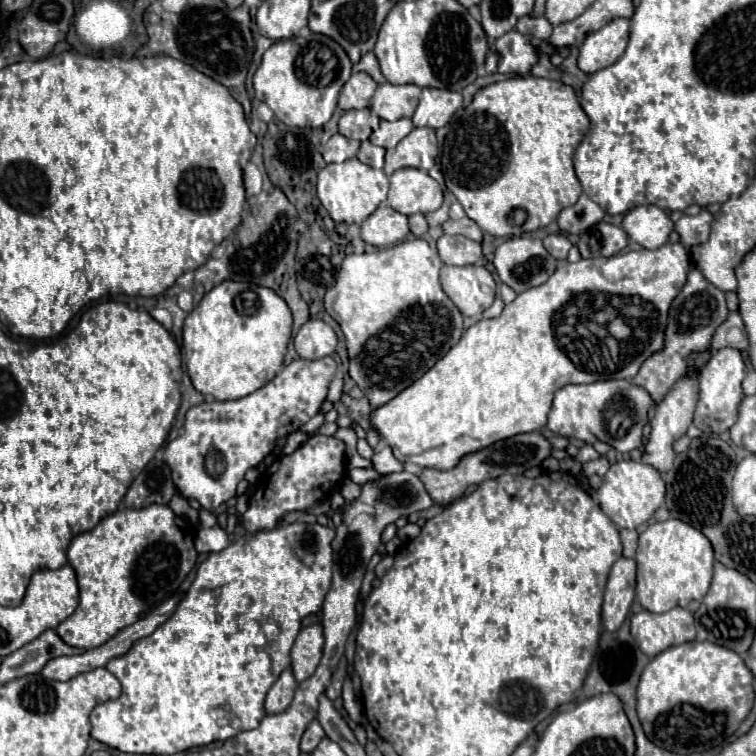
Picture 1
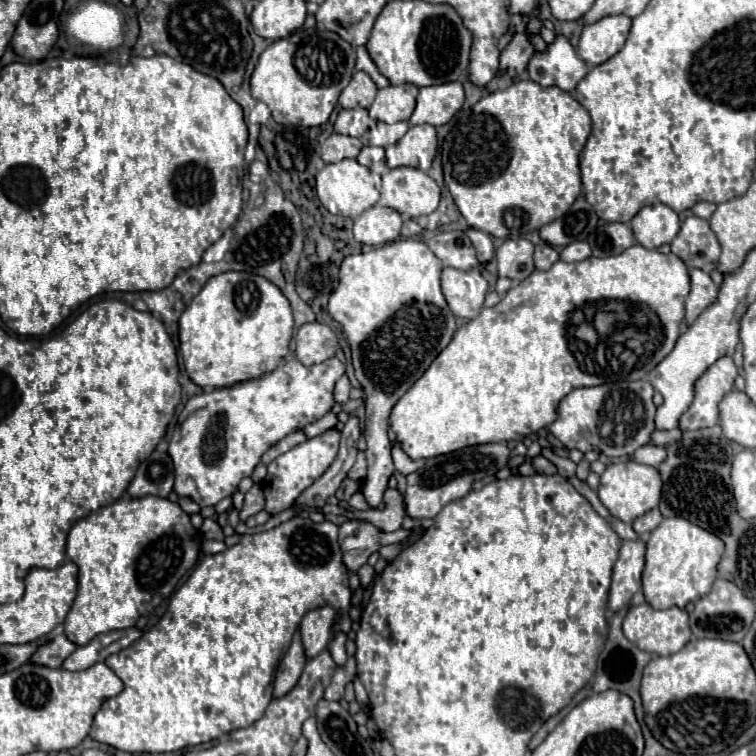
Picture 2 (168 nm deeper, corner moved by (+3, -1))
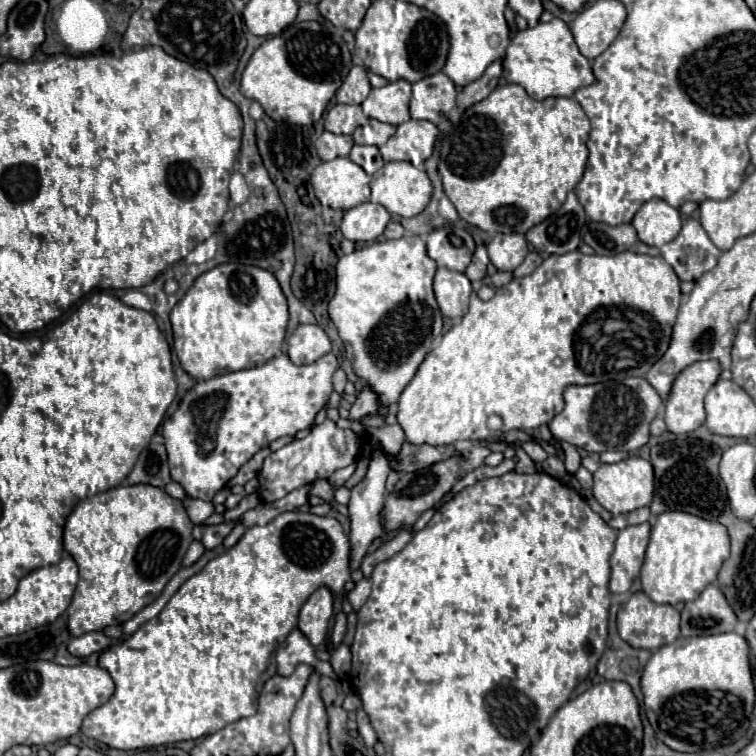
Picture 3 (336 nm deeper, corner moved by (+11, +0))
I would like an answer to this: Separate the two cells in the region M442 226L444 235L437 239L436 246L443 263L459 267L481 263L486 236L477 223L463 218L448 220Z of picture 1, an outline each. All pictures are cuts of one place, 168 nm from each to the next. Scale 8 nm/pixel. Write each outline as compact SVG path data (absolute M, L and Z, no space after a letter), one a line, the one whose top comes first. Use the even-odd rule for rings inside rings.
M463 218L460 220L448 220L442 225L442 229L444 230L444 234L453 235L459 234L464 237L468 237L468 239L472 239L476 243L483 244L486 239L486 236L482 229L479 228L477 223L473 222L473 220L469 220L468 218Z
M444 234L437 239L436 244L440 258L447 265L466 267L482 261L479 259L483 257L481 248L484 248L484 245L476 243L463 235L453 234L451 236Z

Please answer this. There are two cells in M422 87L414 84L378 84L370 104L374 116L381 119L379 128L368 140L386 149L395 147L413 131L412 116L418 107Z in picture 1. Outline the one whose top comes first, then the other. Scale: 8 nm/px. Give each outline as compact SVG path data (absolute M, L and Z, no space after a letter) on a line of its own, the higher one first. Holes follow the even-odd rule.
M378 84L370 104L374 116L384 121L412 118L418 107L422 87L414 84Z
M401 118L397 121L381 120L379 128L375 130L368 140L373 144L386 149L395 147L401 139L413 131L412 118Z

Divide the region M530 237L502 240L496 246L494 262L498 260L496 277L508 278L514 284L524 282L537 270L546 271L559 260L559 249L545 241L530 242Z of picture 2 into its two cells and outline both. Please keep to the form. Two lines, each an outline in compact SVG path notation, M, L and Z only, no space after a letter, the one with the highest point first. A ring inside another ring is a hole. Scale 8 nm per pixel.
M530 237L502 240L502 246L496 246L494 262L498 260L496 277L508 278L514 284L524 282L536 271L534 263L536 242Z
M545 241L536 242L534 263L537 270L546 271L552 267L559 260L559 251Z

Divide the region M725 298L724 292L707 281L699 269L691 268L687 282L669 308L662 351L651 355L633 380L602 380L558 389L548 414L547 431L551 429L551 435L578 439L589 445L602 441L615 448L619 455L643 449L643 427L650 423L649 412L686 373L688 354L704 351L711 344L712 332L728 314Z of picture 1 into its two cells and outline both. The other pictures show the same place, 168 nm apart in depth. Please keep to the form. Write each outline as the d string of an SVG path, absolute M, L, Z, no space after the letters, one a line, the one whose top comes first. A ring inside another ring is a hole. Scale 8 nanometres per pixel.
M691 268L687 282L669 308L664 348L651 355L632 380L647 389L655 402L663 399L675 381L686 373L688 354L704 351L711 344L712 332L716 331L716 327L723 323L728 314L725 298L724 292L707 281L699 269Z
M611 379L566 385L554 393L547 431L551 429L551 435L578 439L589 445L602 441L615 448L619 455L626 455L634 449L643 449L643 427L650 423L649 412L654 407L656 402L647 389L632 380Z

